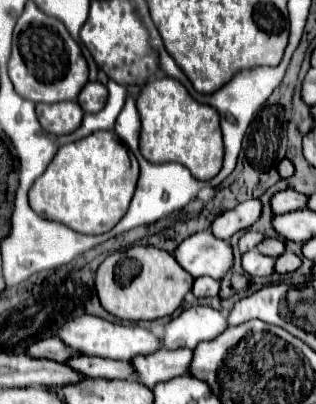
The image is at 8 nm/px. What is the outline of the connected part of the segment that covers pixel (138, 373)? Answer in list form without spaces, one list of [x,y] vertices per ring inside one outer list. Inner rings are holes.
[[[160,348],[154,354],[132,358],[130,364],[134,366],[134,382],[142,382],[144,386],[154,386],[158,382],[184,376],[188,372],[192,360],[192,350],[178,348],[168,350]]]

